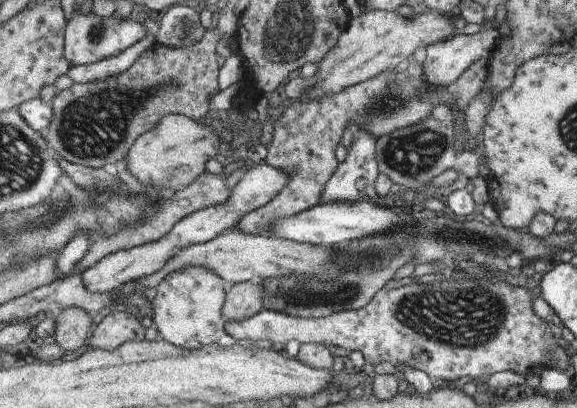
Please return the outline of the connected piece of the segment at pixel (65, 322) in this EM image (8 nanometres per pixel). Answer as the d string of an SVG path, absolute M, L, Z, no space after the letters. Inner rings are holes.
M69 307L55 315L55 339L62 349L76 350L84 345L90 329L94 328L98 317L83 307Z

